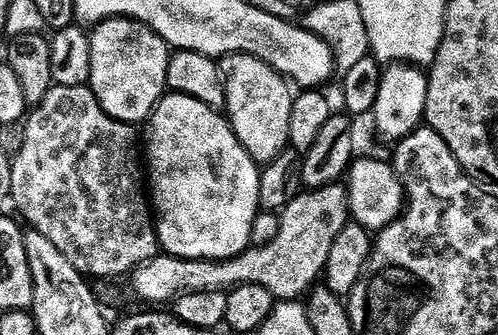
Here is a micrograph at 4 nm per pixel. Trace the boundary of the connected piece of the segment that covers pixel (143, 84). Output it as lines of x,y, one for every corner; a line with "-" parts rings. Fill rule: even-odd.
118,16
103,20
90,29
91,93
114,120
142,125
150,121
152,112
168,91
167,71
172,53
168,44
141,22

